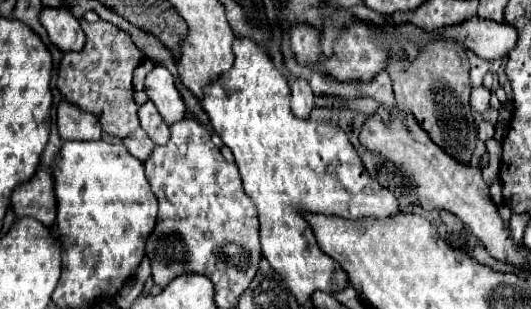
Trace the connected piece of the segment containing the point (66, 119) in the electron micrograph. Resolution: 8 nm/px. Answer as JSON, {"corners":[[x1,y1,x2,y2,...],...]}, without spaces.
{"corners":[[65,99,57,107,57,129,63,141,97,141,101,139,101,125,97,117,73,107]]}

